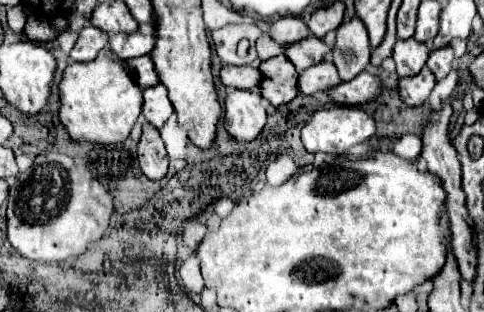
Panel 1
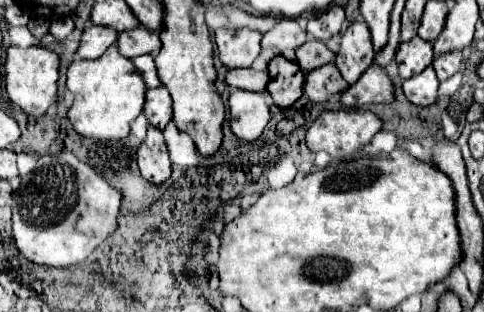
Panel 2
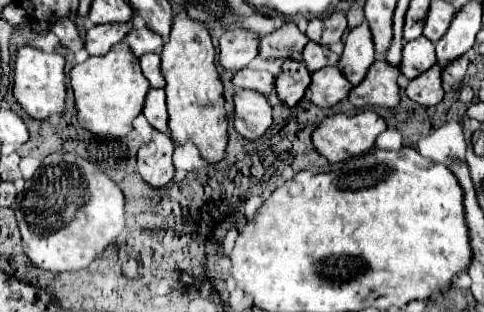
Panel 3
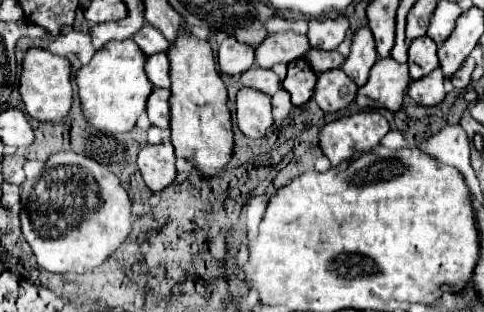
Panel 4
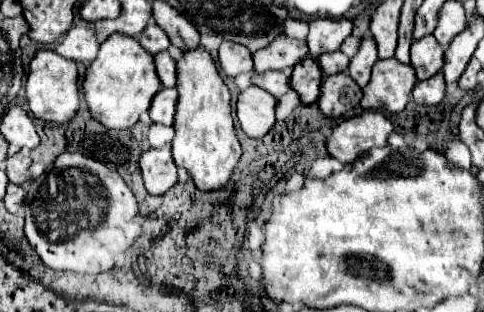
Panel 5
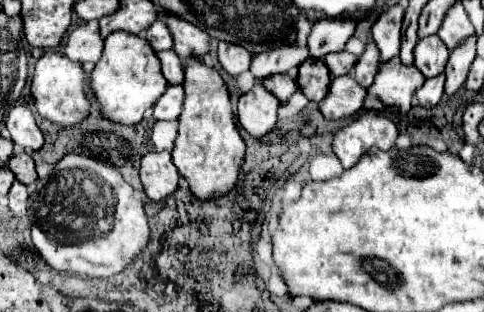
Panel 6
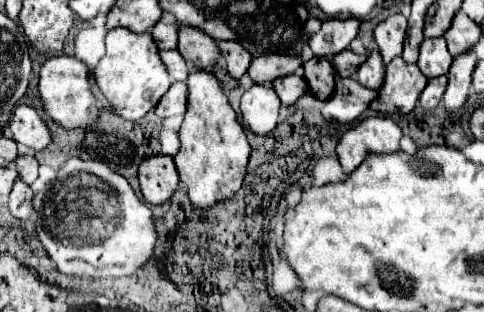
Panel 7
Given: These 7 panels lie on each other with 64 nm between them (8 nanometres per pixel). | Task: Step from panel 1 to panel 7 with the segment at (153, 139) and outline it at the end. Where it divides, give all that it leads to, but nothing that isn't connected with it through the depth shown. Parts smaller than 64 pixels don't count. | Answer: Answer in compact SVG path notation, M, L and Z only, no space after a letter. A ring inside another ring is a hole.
M150 156L140 164L138 170L140 178L140 192L146 202L150 204L164 204L176 192L180 178L170 156Z

